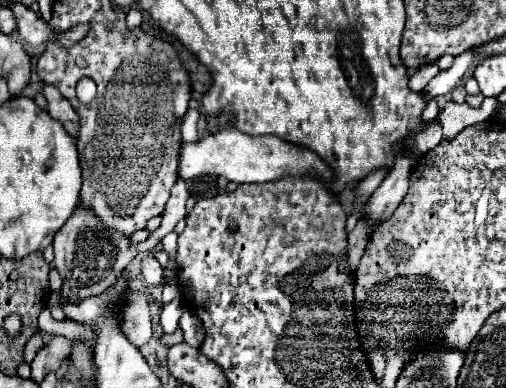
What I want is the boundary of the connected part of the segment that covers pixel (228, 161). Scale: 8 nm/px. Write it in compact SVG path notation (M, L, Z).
M232 126L216 134L202 136L196 142L182 142L178 162L178 178L182 180L192 180L200 176L224 176L226 180L232 180L236 184L270 182L286 174L302 174L302 170L310 170L312 174L318 174L322 178L330 174L330 168L324 166L324 162L320 162L320 158L312 150L292 146L276 136L248 136Z

